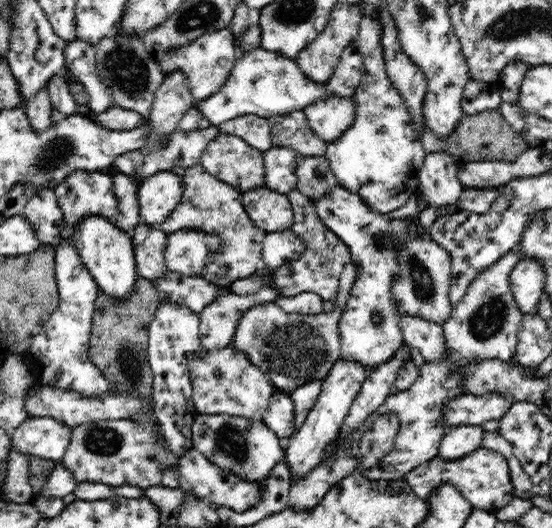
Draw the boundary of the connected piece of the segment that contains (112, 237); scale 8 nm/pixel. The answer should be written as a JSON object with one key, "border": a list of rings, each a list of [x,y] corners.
{"border":[[[91,215],[83,218],[82,223],[72,228],[72,240],[77,247],[79,257],[89,269],[91,277],[103,295],[115,300],[123,300],[131,296],[139,278],[132,237],[111,223],[110,219]]]}

